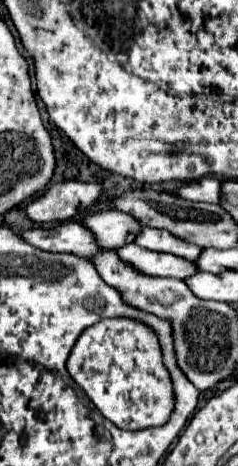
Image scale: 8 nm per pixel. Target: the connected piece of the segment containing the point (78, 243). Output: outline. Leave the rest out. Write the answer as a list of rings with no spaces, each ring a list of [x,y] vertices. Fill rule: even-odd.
[[[77,220],[59,224],[49,230],[43,230],[43,228],[25,230],[21,236],[35,248],[41,248],[47,252],[73,252],[85,258],[95,256],[95,252],[105,252],[105,248],[99,248],[95,238],[91,238],[95,234]]]

